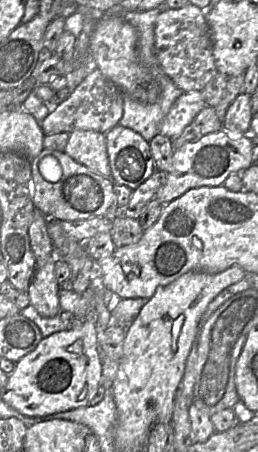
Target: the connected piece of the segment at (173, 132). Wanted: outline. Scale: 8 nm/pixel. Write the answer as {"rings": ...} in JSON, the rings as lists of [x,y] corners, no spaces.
{"rings":[[[201,91],[183,93],[174,102],[163,119],[160,134],[170,139],[177,138],[206,105],[204,95]]]}

